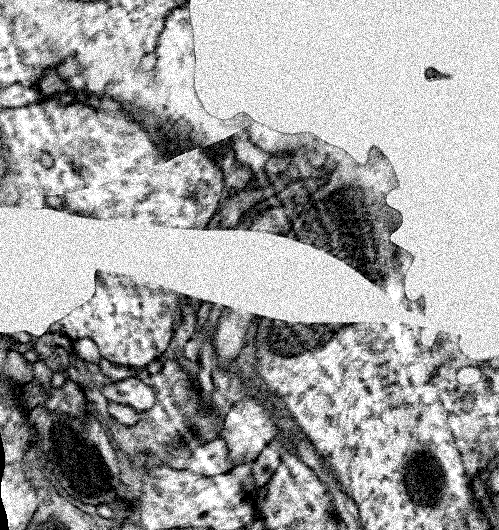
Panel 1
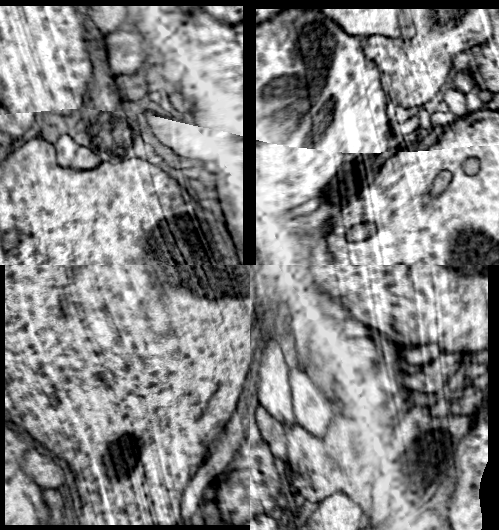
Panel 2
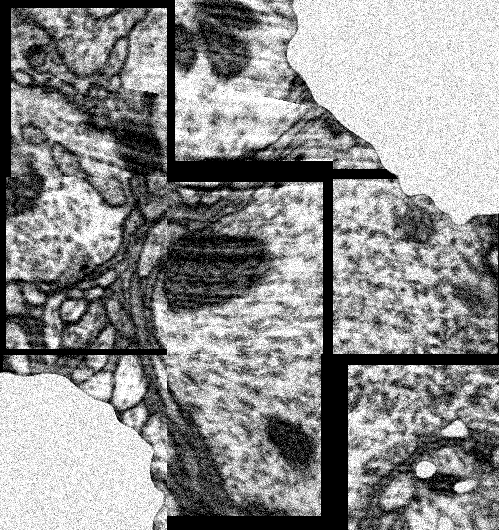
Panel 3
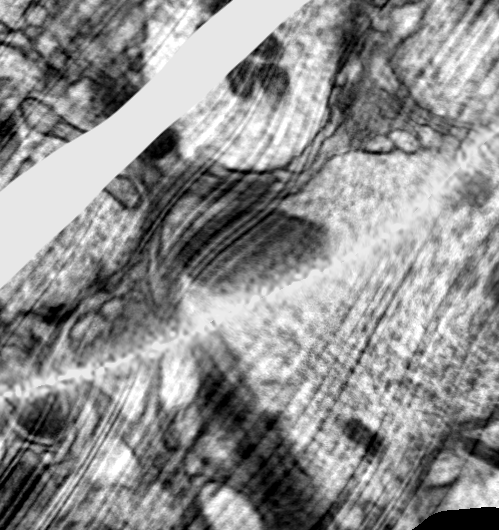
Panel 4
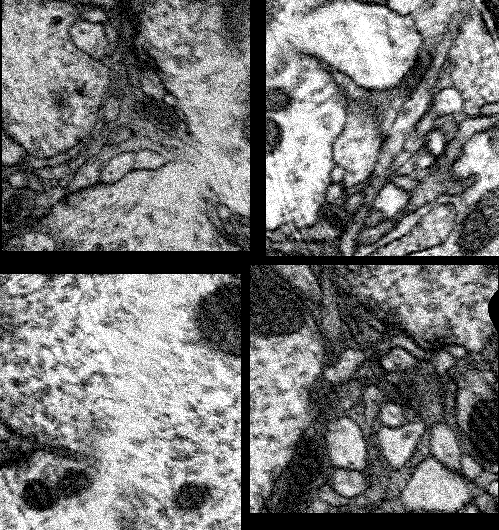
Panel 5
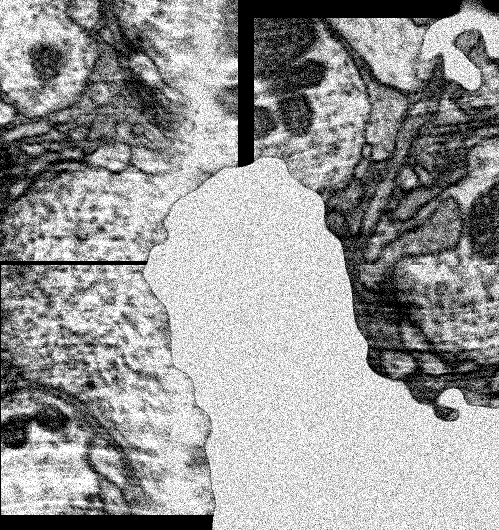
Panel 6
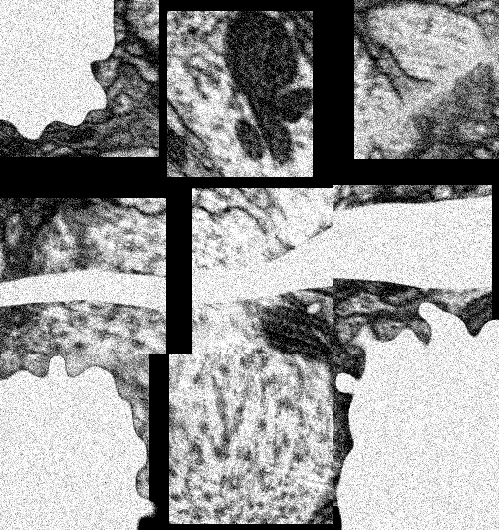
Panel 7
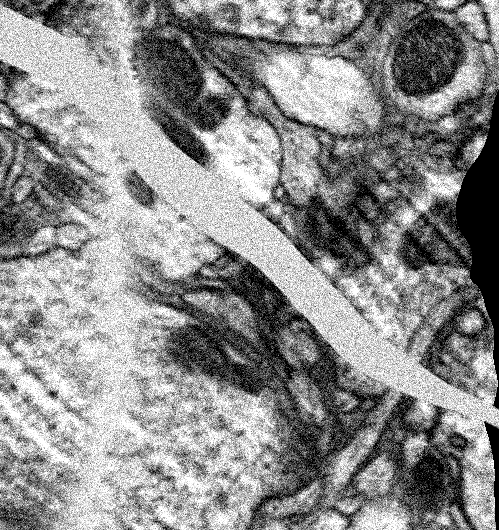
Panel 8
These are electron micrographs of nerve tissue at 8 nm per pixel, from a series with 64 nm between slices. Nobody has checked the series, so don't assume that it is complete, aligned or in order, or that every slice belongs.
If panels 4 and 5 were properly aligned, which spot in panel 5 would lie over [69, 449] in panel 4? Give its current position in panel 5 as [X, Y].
[471, 478]

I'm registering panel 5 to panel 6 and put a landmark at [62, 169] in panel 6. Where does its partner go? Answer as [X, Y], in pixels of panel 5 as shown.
[71, 202]

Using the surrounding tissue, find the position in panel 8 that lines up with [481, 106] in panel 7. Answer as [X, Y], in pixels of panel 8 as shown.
[376, 137]

